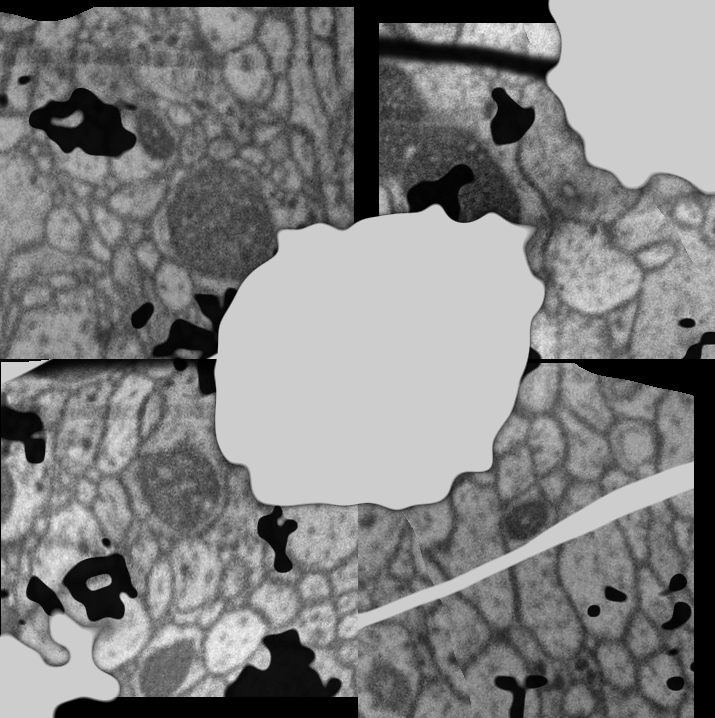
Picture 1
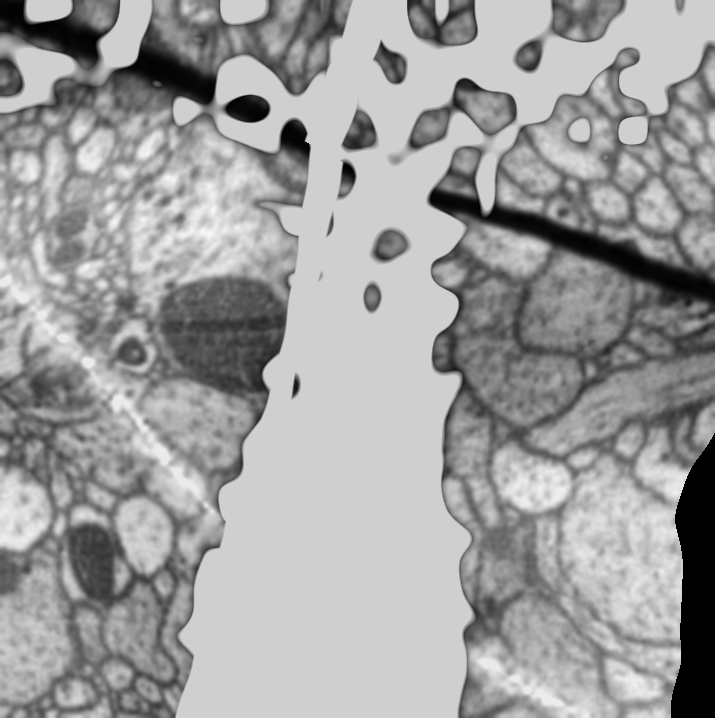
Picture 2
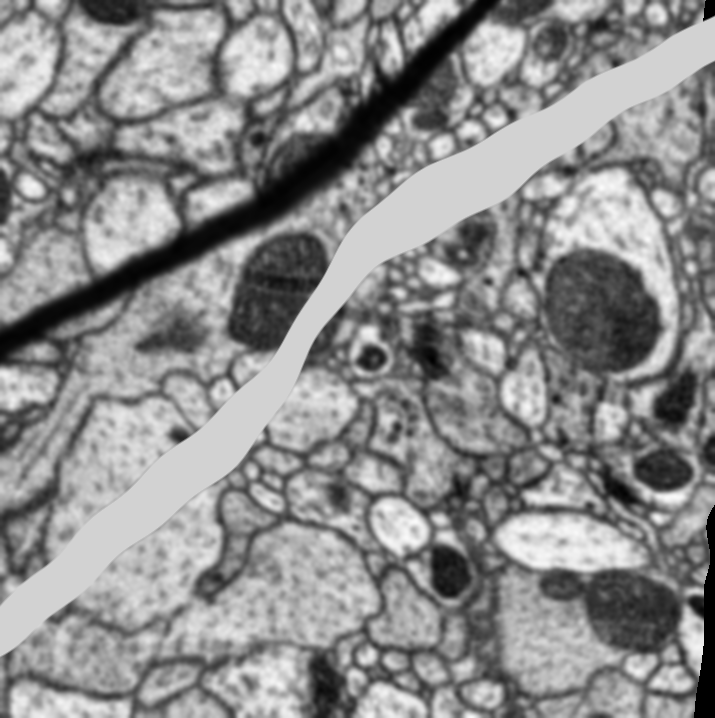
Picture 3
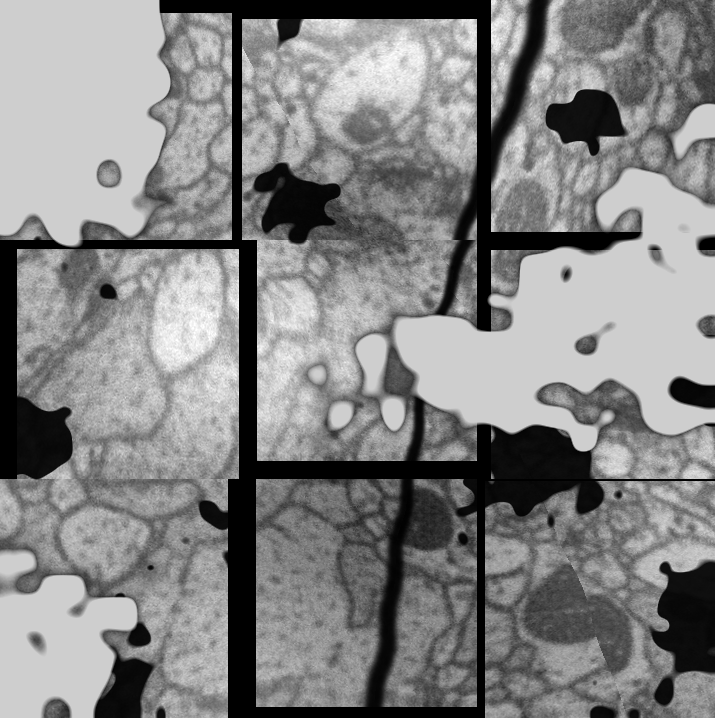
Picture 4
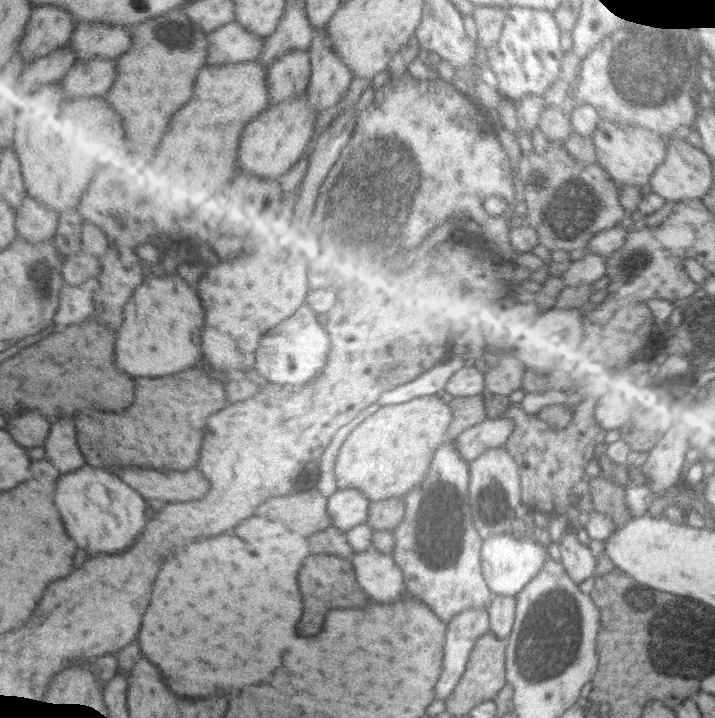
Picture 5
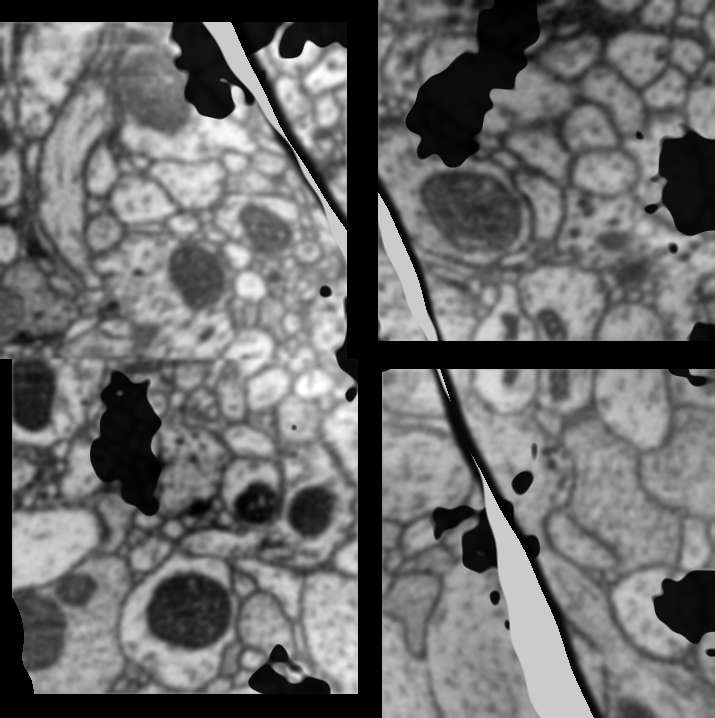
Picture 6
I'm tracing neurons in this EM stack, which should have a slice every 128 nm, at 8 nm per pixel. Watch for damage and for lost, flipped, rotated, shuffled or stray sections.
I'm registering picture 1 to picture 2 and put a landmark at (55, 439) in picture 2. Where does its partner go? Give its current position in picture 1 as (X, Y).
(159, 558)

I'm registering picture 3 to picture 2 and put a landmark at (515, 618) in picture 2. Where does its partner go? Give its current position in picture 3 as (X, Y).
(3, 533)

